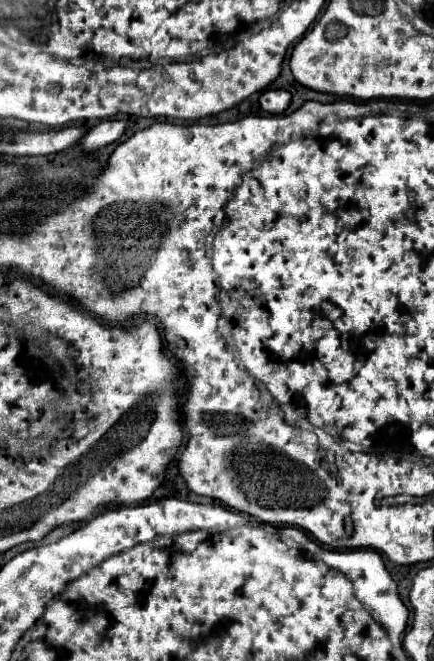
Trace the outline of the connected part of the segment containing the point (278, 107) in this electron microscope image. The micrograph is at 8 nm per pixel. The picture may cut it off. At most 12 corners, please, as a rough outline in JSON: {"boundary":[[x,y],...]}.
{"boundary":[[266,90],[260,106],[269,114],[280,115],[292,96],[286,90]]}

